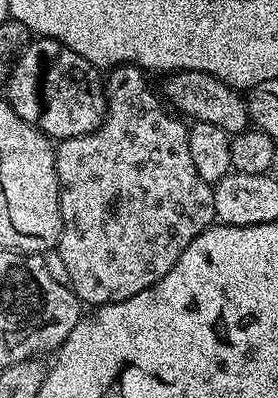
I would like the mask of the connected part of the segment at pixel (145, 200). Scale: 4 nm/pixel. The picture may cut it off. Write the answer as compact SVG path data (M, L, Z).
M129 82L112 83L111 86L111 121L104 130L100 130L98 134L92 134L90 138L67 138L57 142L57 207L59 208L59 236L57 237L57 245L55 252L59 256L59 261L63 263L63 268L67 272L67 276L71 276L71 290L78 299L82 298L82 303L92 304L95 302L114 302L120 298L125 298L131 292L135 292L140 286L149 279L156 277L162 270L166 270L175 256L179 256L179 252L183 252L183 246L187 244L187 240L191 240L191 236L195 236L197 230L207 230L215 222L215 196L213 195L213 186L203 180L203 176L199 176L199 168L195 168L195 164L191 164L191 155L187 152L187 144L185 143L184 133L180 129L177 130L168 122L166 111L158 106L156 102L145 95L144 89L132 86Z

